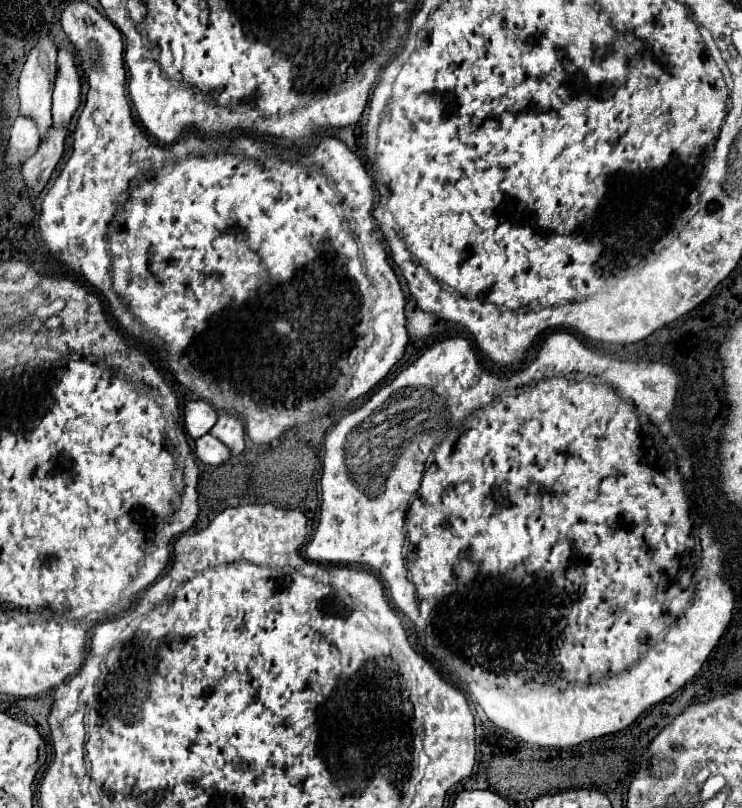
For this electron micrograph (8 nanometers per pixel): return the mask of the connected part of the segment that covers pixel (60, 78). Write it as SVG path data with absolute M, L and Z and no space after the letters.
M61 47L53 91L53 125L69 125L75 109L79 107L79 93L81 79L75 63L75 53L69 47Z

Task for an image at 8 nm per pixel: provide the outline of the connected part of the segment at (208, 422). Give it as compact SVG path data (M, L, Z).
M197 399L185 405L185 429L193 439L209 433L215 421L217 421L217 411L207 401Z

